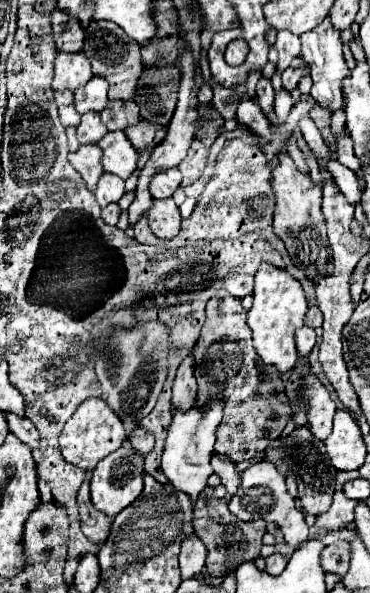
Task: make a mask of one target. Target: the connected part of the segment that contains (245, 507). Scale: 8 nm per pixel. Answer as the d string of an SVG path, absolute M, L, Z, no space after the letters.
M268 460L256 462L254 466L242 472L242 486L232 496L228 508L234 516L238 516L244 522L252 522L252 520L274 522L282 530L286 544L292 548L298 548L302 542L308 540L308 526L304 522L304 514L296 508L294 498L286 488L286 478L276 470L276 464Z

